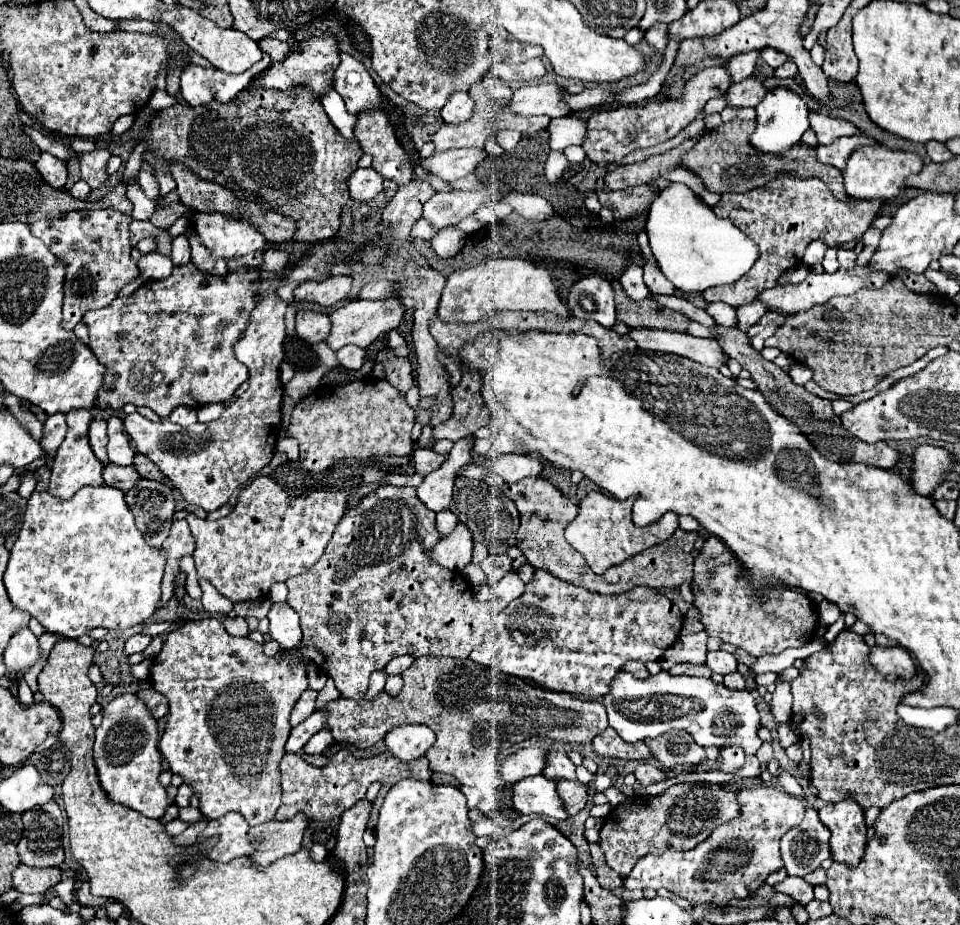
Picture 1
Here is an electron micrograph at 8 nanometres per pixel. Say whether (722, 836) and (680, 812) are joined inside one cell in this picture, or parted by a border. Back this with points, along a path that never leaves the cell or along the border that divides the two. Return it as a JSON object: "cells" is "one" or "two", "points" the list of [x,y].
{"cells":"two","points":[[646,855],[661,854],[670,848],[677,851],[694,849],[699,843],[705,841],[717,827],[738,817],[740,805]]}

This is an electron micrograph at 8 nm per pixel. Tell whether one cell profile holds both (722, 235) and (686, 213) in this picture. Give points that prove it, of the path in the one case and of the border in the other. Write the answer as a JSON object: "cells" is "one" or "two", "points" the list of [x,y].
{"cells":"one","points":[[702,232]]}

